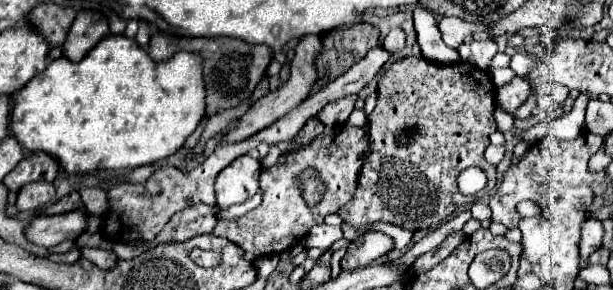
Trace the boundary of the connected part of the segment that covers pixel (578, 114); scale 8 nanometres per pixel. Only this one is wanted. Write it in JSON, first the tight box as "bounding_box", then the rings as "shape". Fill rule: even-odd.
{"bounding_box":[550,93,590,141],"shape":[[[580,93],[572,111],[550,123],[550,131],[554,137],[564,139],[564,141],[572,141],[584,133],[584,111],[586,111],[588,99],[590,99],[588,93]]]}

